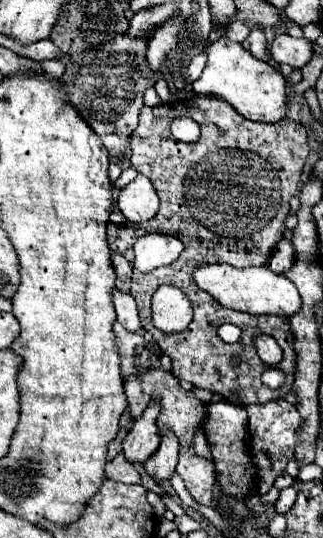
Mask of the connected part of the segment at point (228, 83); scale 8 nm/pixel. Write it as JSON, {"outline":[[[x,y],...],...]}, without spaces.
{"outline":[[[220,37],[206,45],[206,69],[200,79],[194,81],[194,93],[202,97],[218,97],[230,103],[242,117],[252,121],[274,123],[286,117],[286,79],[282,73],[270,63],[256,59],[250,51],[246,51],[240,43],[230,41],[228,37]]]}

